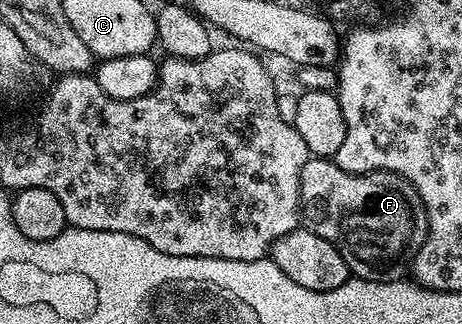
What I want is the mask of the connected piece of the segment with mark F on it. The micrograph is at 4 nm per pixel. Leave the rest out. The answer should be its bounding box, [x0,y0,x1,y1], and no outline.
[299,156,429,282]

